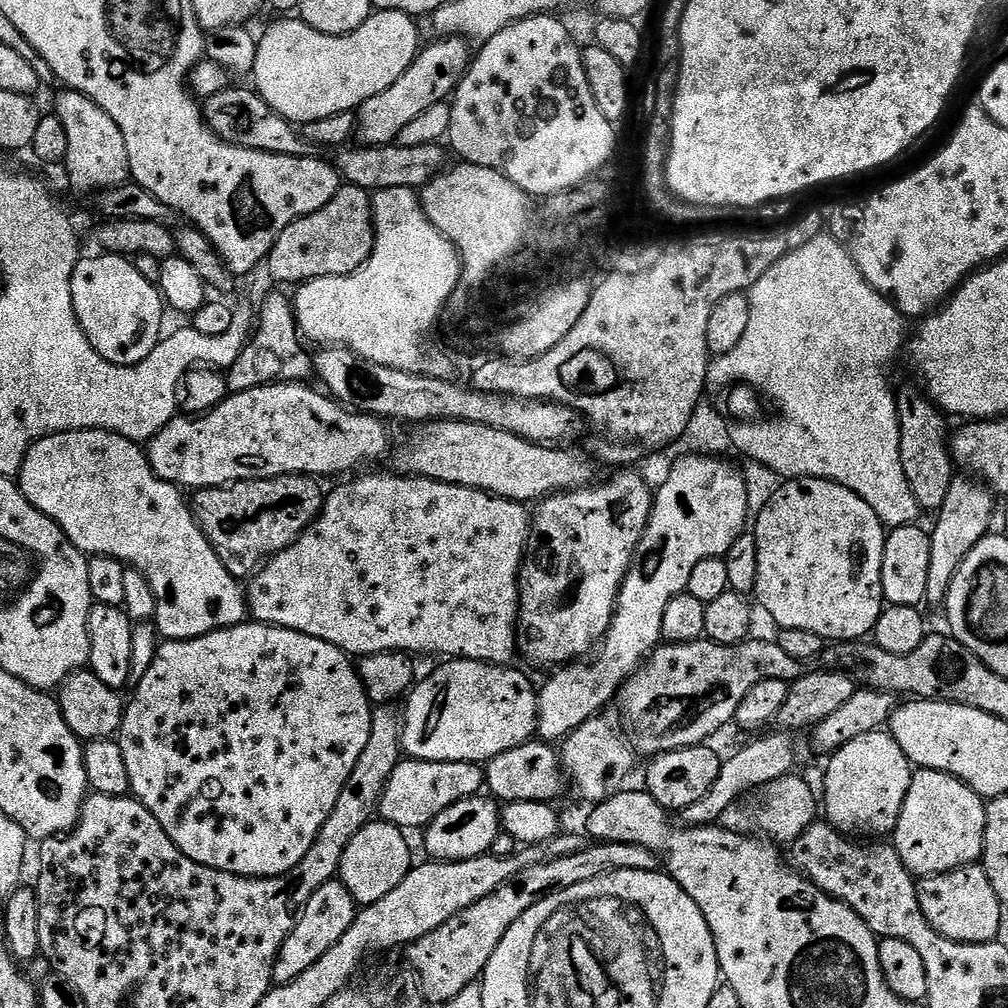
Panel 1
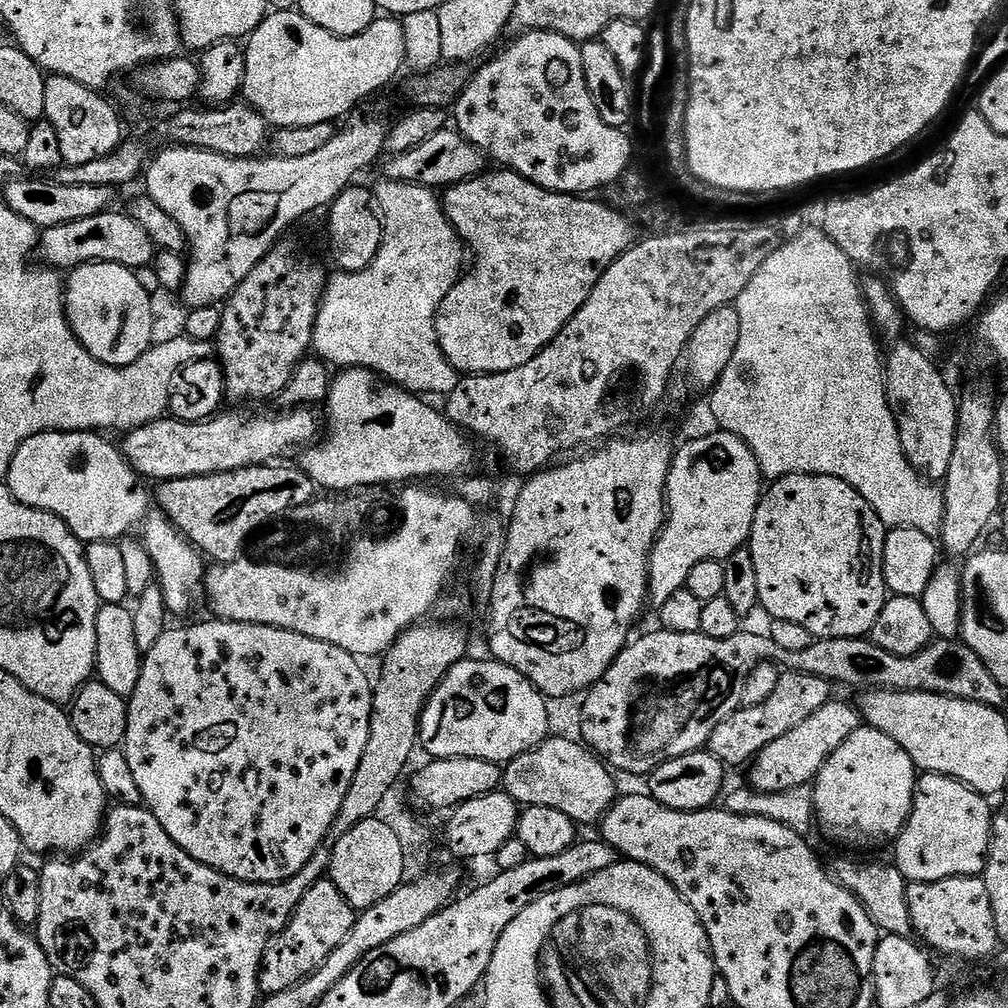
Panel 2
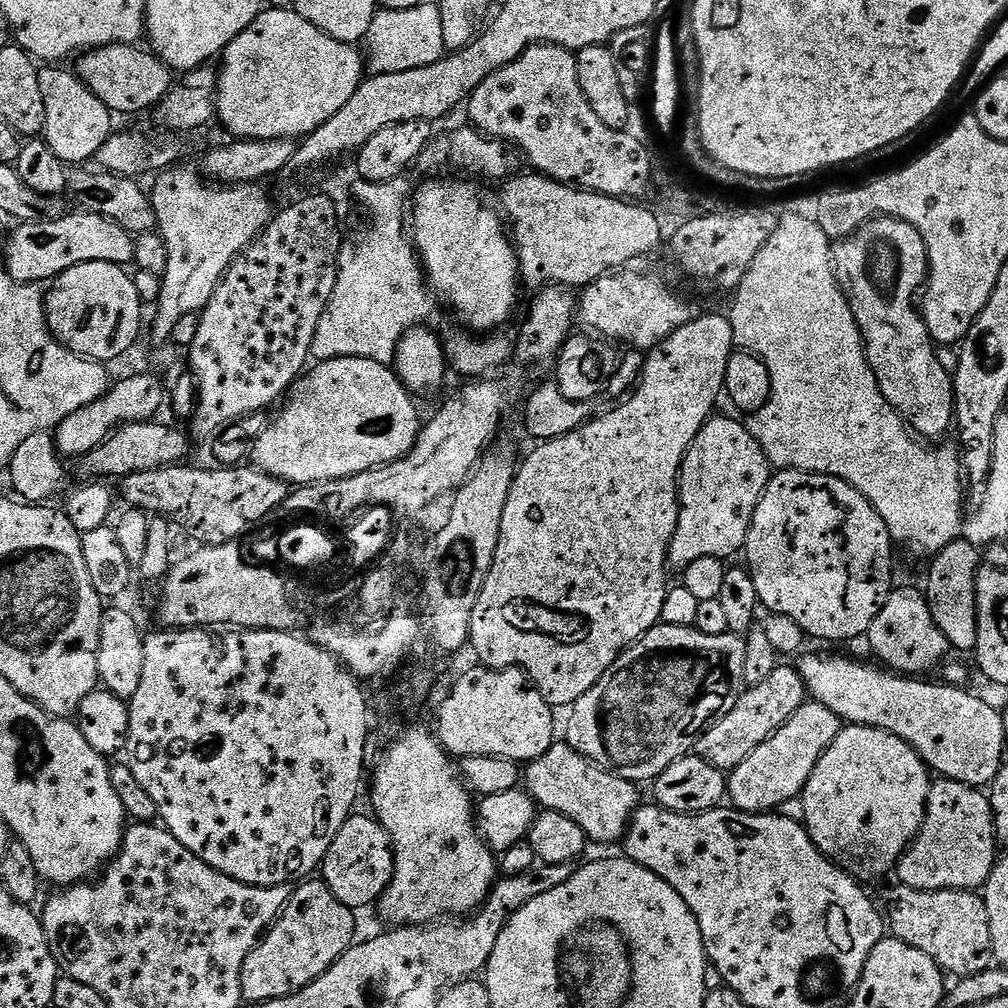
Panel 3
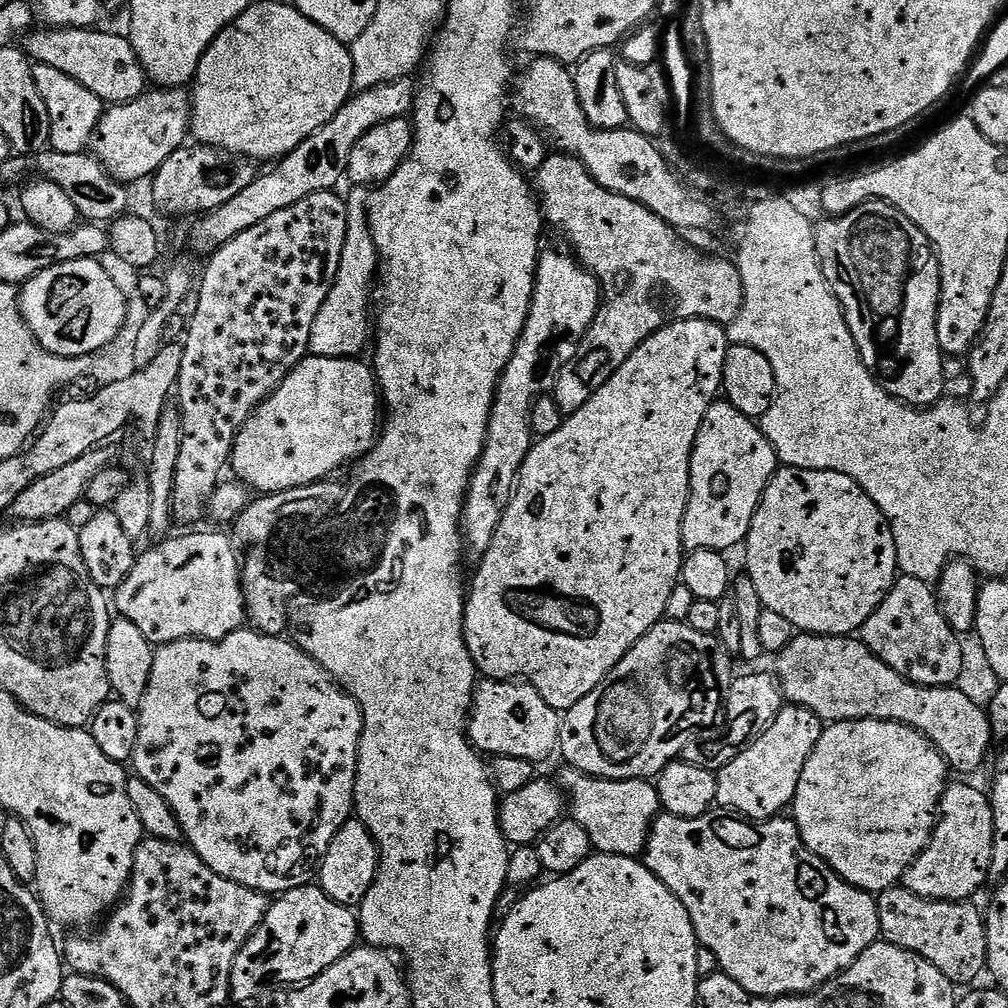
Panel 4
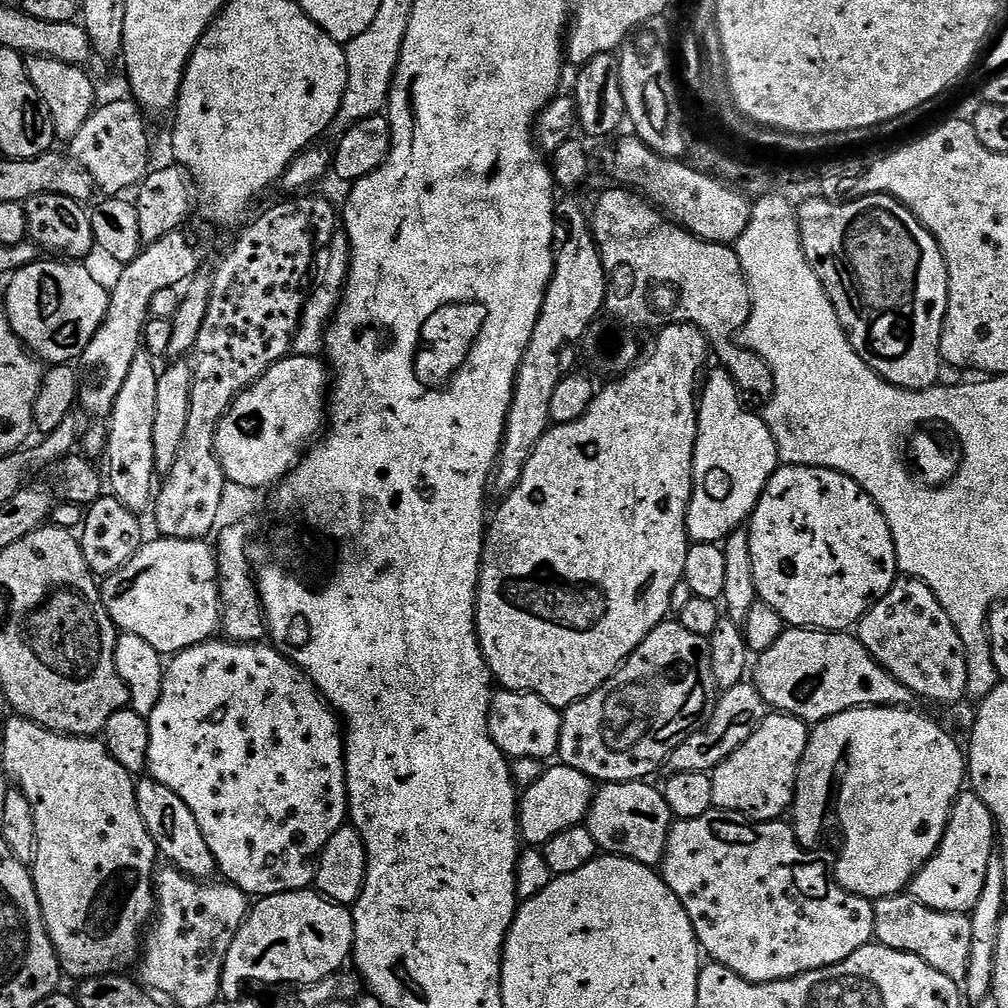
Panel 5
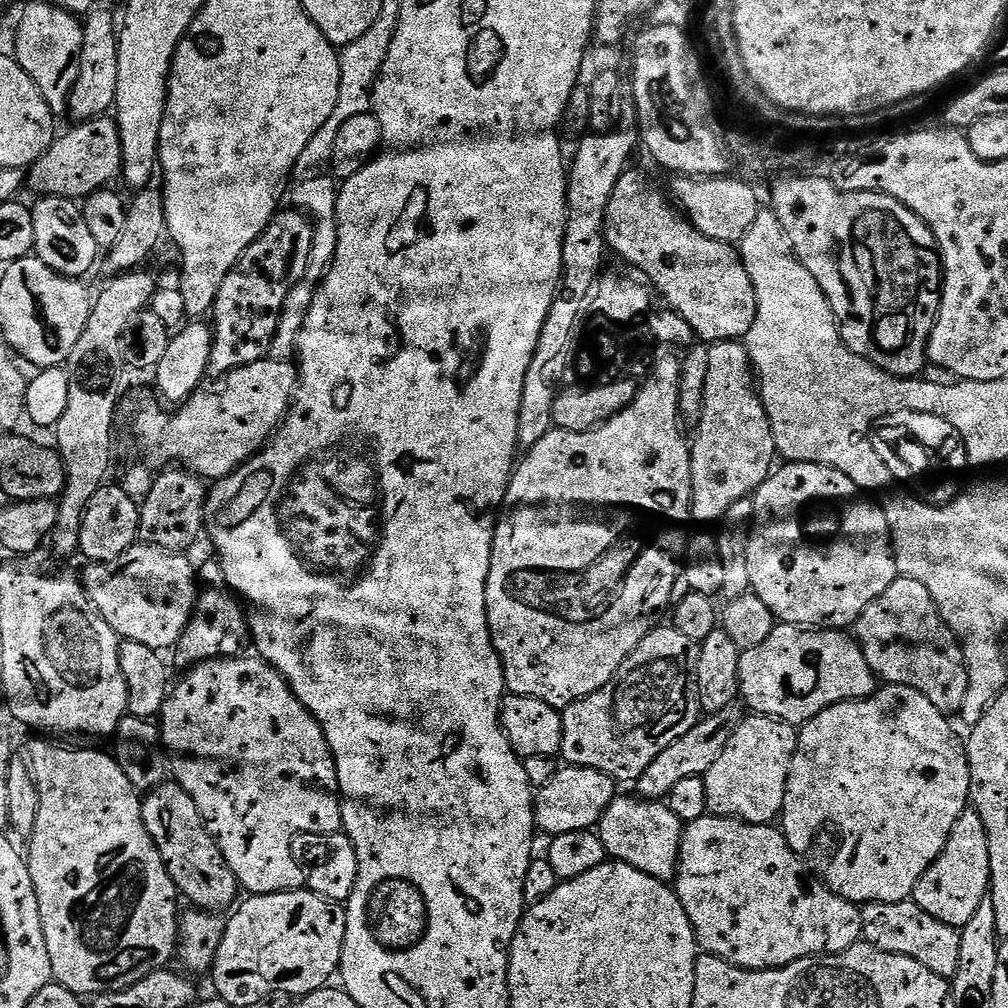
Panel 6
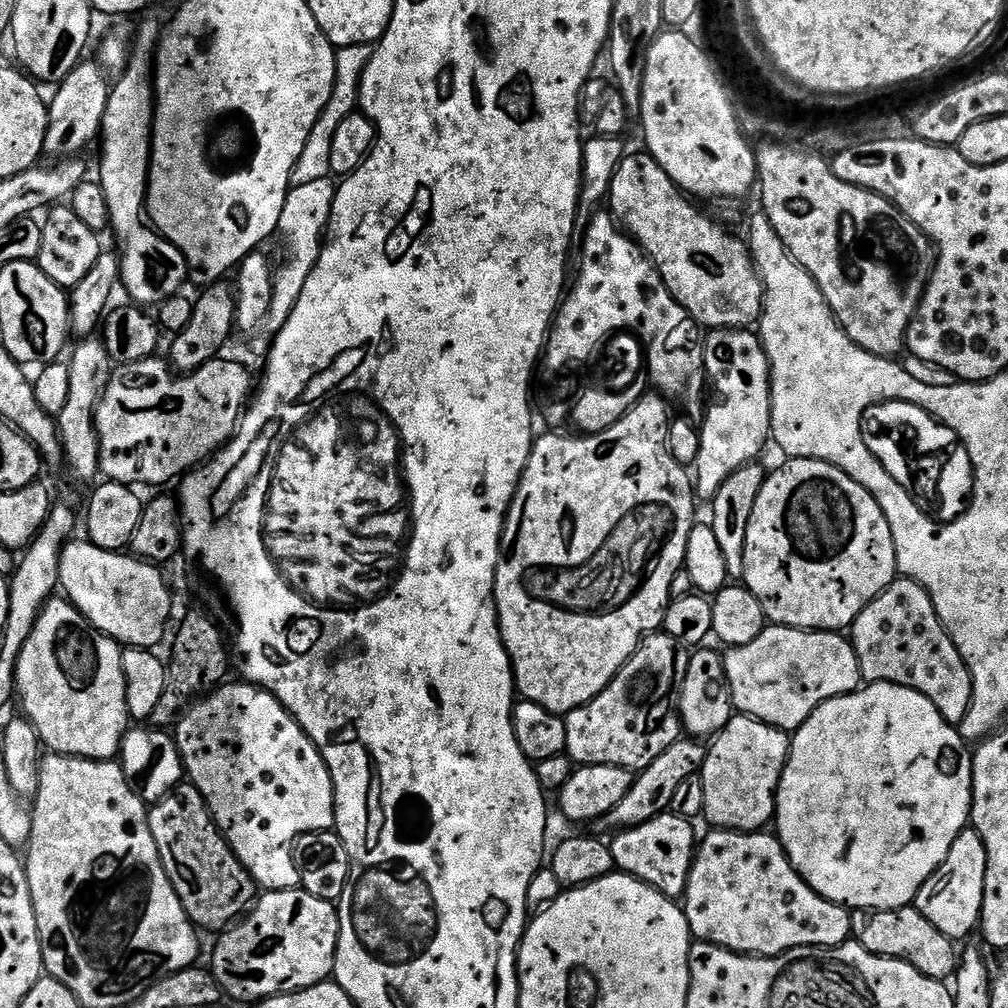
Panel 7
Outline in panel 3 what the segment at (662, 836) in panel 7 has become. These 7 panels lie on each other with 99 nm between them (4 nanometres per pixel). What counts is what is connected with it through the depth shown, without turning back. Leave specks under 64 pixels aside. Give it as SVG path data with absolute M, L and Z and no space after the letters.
M567 742L553 743L542 758L527 761L522 772L522 784L529 796L536 801L541 809L566 814L566 818L574 818L578 826L588 835L589 841L600 844L612 844L623 841L624 835L628 832L628 824L637 808L641 807L640 792L635 783L621 776L600 768L594 762L590 762L582 754L578 754Z

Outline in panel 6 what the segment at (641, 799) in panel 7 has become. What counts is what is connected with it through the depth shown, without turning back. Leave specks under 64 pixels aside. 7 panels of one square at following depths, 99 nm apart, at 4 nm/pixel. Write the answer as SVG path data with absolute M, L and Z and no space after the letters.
M739 703L726 706L726 710L718 710L705 715L689 732L682 734L682 738L678 738L678 742L670 742L670 746L666 746L666 750L662 750L662 754L658 754L658 758L654 758L654 762L650 762L650 766L646 766L646 770L640 775L639 780L635 781L635 795L645 800L660 802L667 798L670 790L674 790L677 782L682 782L682 778L704 777L710 770L710 766L714 766L714 762L718 762L718 754L722 754L722 750L726 750L726 742L730 742L730 738L734 738L734 730L738 730L745 715L745 709Z

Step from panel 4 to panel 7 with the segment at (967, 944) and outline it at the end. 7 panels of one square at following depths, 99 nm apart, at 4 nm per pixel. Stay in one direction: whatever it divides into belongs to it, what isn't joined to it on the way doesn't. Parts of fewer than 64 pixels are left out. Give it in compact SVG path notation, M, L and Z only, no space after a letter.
M914 906L877 912L871 908L853 911L851 939L870 950L870 954L894 958L914 966L914 970L931 980L947 981L956 975L957 945L950 938L946 938L946 934L942 934L942 930L936 929L928 919L922 918L922 914Z

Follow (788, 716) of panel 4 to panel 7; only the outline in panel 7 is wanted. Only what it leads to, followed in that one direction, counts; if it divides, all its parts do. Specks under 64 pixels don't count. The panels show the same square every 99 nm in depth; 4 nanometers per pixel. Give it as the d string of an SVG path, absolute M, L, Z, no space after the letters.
M733 715L732 721L711 741L708 757L698 775L706 790L703 819L726 832L767 829L776 815L776 791L788 761L789 733L753 716Z

